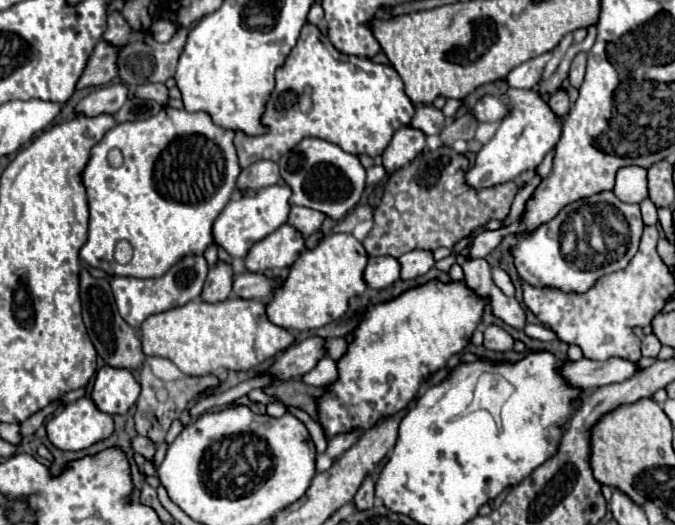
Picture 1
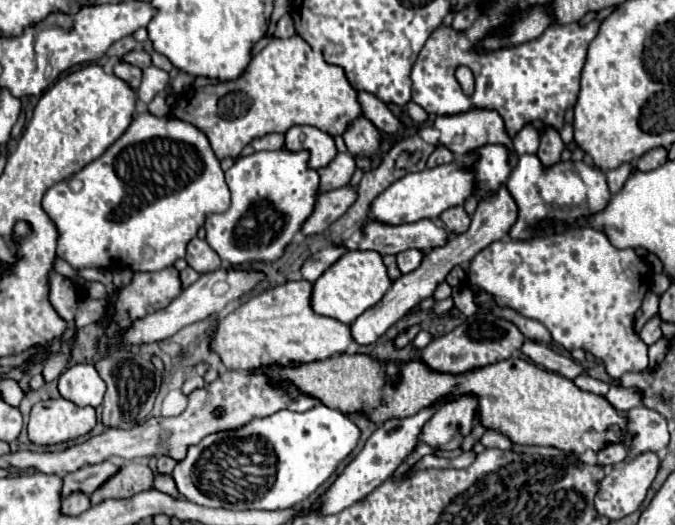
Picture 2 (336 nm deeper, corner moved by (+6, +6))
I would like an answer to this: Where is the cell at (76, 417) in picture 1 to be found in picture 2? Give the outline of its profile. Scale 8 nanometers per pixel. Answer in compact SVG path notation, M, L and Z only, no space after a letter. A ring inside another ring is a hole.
M69 399L39 401L31 409L29 439L35 445L57 445L87 435L97 425L93 407L79 407Z

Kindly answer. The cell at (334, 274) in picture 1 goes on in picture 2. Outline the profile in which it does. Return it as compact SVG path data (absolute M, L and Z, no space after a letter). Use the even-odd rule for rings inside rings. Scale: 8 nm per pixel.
M347 251L343 253L315 283L311 293L311 307L315 313L337 319L341 323L351 323L365 309L373 307L389 289L391 281L381 255L375 251Z

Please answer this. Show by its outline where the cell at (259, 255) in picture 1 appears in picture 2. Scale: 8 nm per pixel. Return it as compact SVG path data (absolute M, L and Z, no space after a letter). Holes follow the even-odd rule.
M341 187L341 189L327 191L327 193L319 195L313 213L309 215L309 219L301 227L301 233L303 235L323 233L335 219L339 219L349 209L349 205L353 201L355 201L353 187Z

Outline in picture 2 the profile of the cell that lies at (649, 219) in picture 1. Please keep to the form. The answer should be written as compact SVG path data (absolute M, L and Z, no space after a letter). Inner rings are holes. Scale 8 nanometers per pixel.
M627 163L627 165L621 165L619 169L607 171L607 185L609 185L609 191L611 191L613 195L623 189L625 181L627 181L629 175L631 175L631 169L633 169L633 167Z

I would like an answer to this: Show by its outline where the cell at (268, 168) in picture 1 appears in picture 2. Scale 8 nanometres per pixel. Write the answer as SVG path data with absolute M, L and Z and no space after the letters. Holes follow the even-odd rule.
M273 133L273 135L265 135L261 139L251 141L251 151L277 151L283 147L283 135L281 133Z

